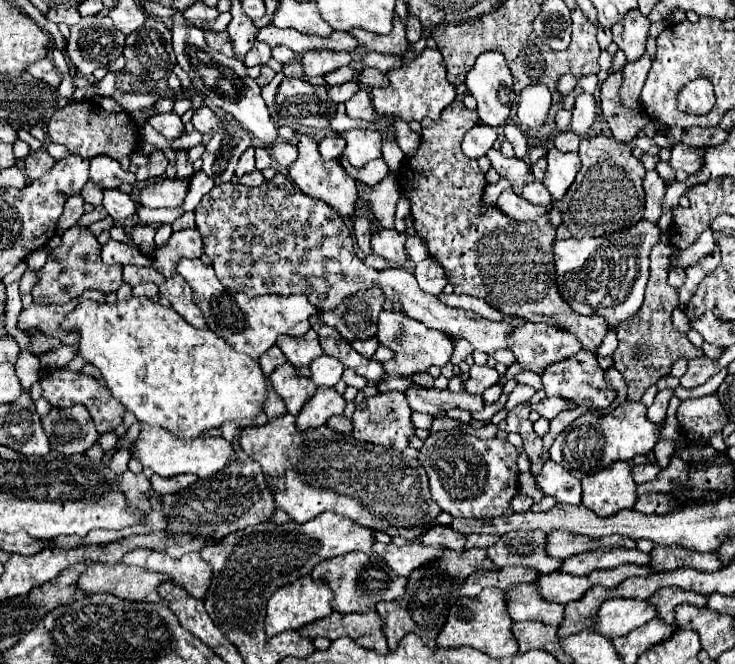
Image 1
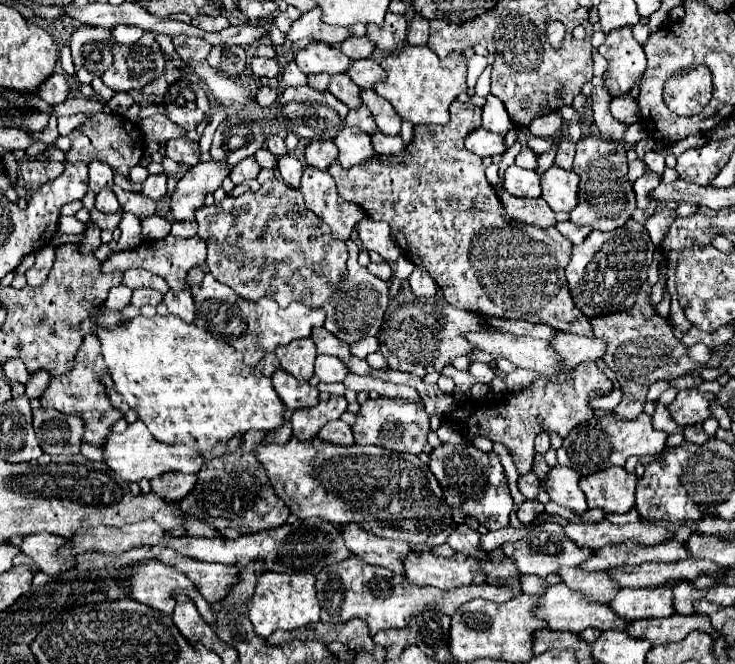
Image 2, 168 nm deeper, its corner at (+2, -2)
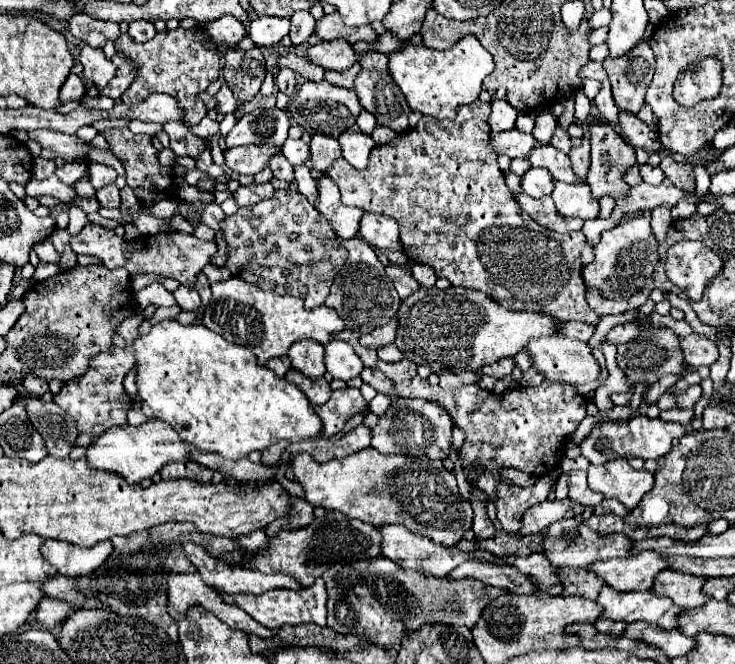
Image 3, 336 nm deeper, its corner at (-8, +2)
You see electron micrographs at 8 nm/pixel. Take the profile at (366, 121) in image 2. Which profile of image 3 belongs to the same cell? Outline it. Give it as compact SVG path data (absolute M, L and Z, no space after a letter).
M361 110L361 114L359 114L359 118L357 118L357 124L359 124L359 128L361 128L361 132L365 132L365 134L371 134L373 132L373 128L375 128L375 116L371 114L371 112L367 112L367 110Z

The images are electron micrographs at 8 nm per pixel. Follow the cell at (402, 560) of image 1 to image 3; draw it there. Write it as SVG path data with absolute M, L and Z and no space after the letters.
M479 558L463 562L455 568L449 578L477 578L489 586L509 590L513 594L535 594L535 586L527 580L525 574L517 572L513 566L497 564L497 562L483 562Z

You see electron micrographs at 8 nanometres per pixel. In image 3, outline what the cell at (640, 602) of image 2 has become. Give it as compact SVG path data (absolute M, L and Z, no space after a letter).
M661 570L655 576L655 594L663 594L665 598L671 598L677 602L677 606L683 606L687 610L703 606L709 598L701 594L705 578L701 576L691 576L691 574L681 574L681 572L671 572L671 570Z

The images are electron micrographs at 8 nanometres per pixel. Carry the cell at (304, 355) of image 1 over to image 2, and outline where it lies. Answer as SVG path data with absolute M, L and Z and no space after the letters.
M311 338L293 340L287 346L279 346L275 350L281 368L293 374L297 380L309 380L313 376L313 362L315 362L315 344Z

